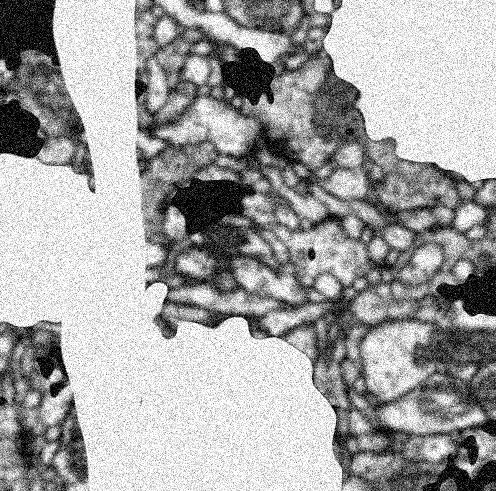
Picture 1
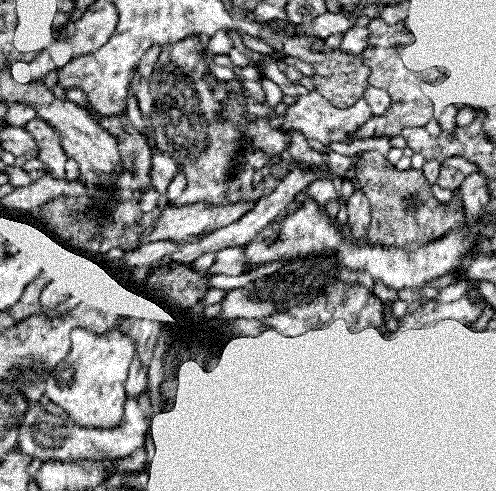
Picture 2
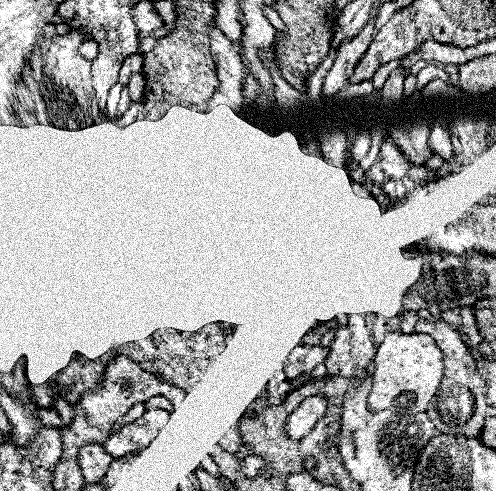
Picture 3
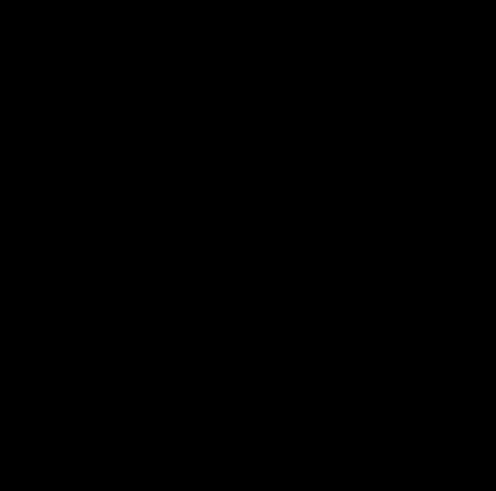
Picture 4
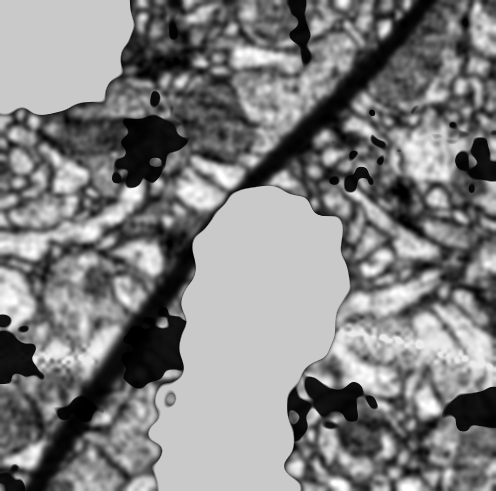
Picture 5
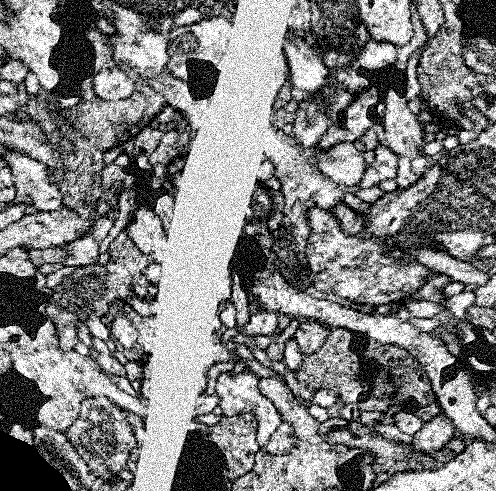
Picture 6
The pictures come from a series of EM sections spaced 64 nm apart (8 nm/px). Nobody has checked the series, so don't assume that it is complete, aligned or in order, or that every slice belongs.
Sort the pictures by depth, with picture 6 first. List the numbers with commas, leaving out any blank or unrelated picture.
6, 2, 3, 1, 5

